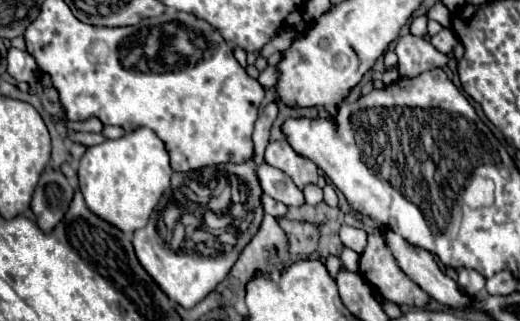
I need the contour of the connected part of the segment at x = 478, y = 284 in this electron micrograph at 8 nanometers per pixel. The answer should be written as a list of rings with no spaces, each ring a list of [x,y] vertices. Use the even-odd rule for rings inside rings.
[[[459,269],[457,283],[471,295],[485,293],[485,277],[479,275],[479,271],[475,269]]]

